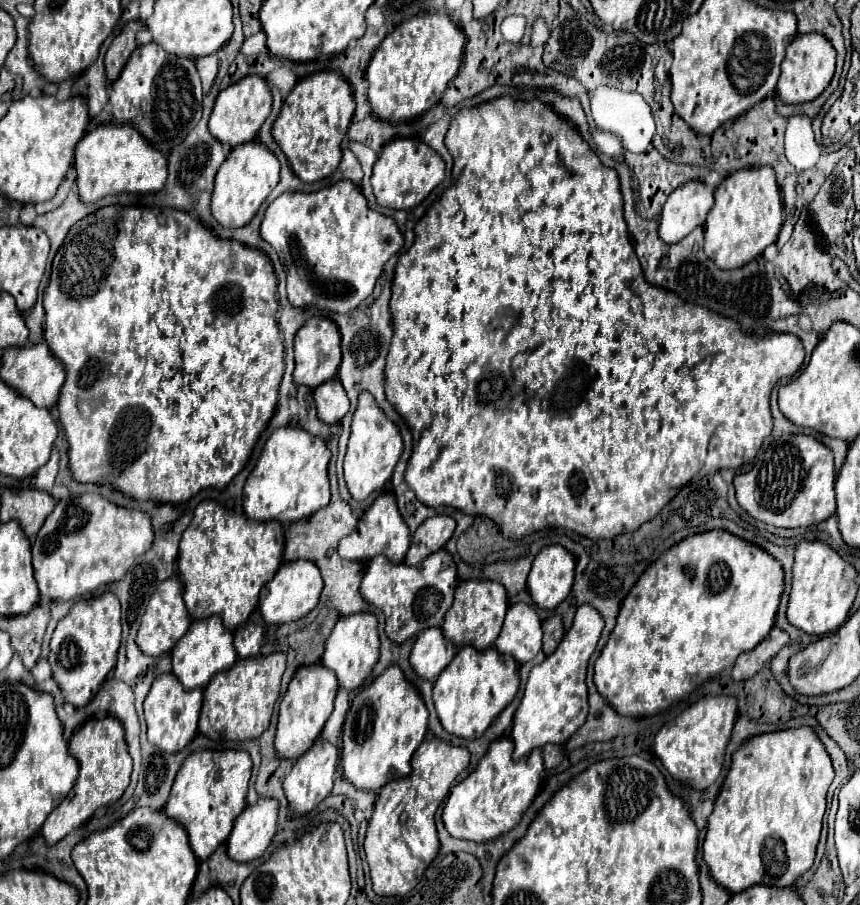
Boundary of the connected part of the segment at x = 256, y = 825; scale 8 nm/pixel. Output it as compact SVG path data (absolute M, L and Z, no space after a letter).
M259 798L253 806L247 806L235 820L227 840L229 858L237 862L257 860L277 832L277 810L279 804L271 798Z

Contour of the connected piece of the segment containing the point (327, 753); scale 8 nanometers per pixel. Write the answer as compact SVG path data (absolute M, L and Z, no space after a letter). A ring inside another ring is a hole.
M317 738L313 742L313 746L295 760L289 776L283 782L283 790L285 790L285 796L289 800L289 808L293 812L297 812L297 814L307 814L325 796L329 796L331 794L331 786L333 786L335 766L337 766L337 748L331 742L327 742L325 738Z

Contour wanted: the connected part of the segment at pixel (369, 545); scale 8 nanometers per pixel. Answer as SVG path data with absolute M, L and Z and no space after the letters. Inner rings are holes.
M379 494L375 498L375 502L371 504L371 508L359 520L357 528L339 542L337 552L341 558L359 560L359 562L367 562L373 556L385 552L385 556L389 556L389 560L395 560L395 564L397 564L397 562L403 562L403 558L407 554L407 548L411 542L409 536L411 536L409 528L397 510L397 500L393 500L393 494Z

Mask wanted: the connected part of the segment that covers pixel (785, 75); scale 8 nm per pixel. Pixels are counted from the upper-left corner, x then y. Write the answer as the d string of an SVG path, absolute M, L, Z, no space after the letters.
M819 32L797 34L785 50L785 60L781 64L781 76L777 82L777 94L787 104L803 104L817 98L831 82L835 72L835 48Z

